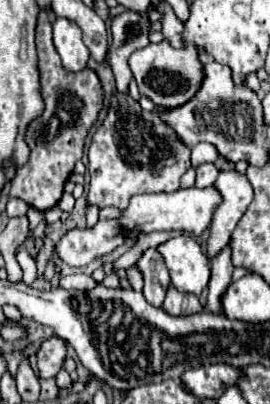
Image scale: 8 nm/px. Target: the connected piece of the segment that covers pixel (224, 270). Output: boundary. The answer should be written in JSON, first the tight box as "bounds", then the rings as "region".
{"bounds":[205,245,233,313],"region":[[[225,245],[219,255],[209,259],[211,267],[211,277],[207,283],[207,303],[205,309],[211,313],[221,313],[221,297],[223,291],[231,285],[231,273],[233,273],[233,263],[231,263],[231,247]]]}

